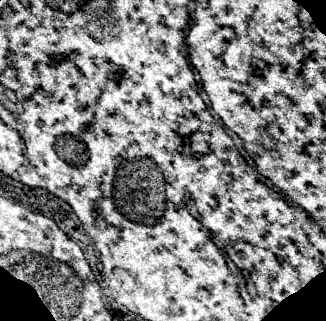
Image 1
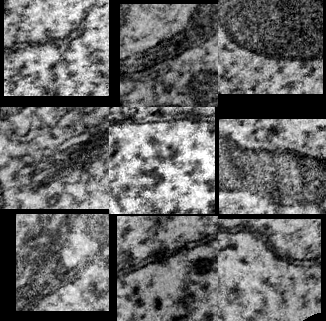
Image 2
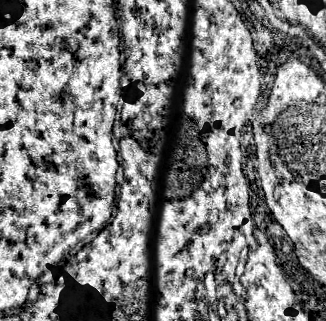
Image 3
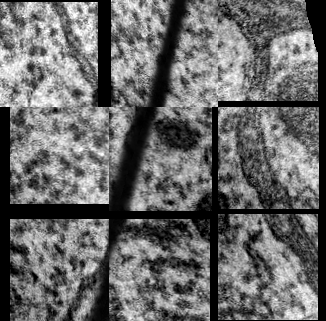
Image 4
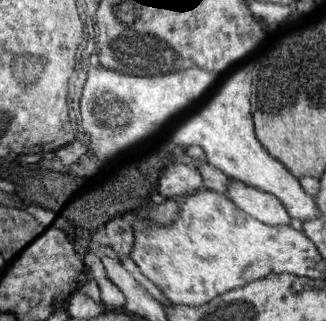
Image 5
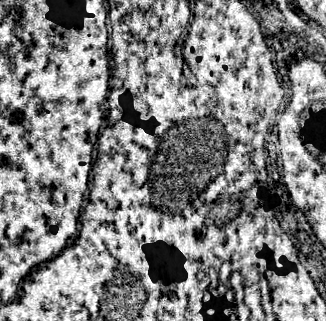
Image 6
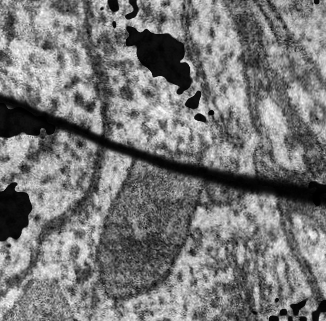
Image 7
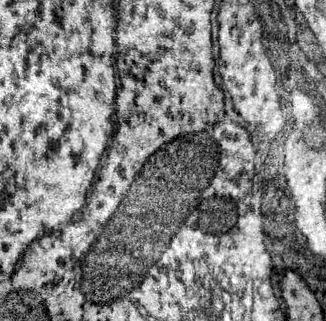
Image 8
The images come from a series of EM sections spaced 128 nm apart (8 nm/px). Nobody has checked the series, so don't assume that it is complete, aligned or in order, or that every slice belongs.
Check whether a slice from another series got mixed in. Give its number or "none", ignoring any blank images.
5

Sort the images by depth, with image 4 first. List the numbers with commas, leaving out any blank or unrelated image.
4, 1, 3, 6, 2, 8, 7

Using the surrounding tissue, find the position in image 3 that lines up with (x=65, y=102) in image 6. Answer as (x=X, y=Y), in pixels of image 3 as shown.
(x=82, y=103)

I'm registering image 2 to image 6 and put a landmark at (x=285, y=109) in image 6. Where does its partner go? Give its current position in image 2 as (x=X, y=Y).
(x=101, y=255)

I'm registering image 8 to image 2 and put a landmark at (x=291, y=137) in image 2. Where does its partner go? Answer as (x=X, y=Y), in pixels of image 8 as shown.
(x=146, y=289)

